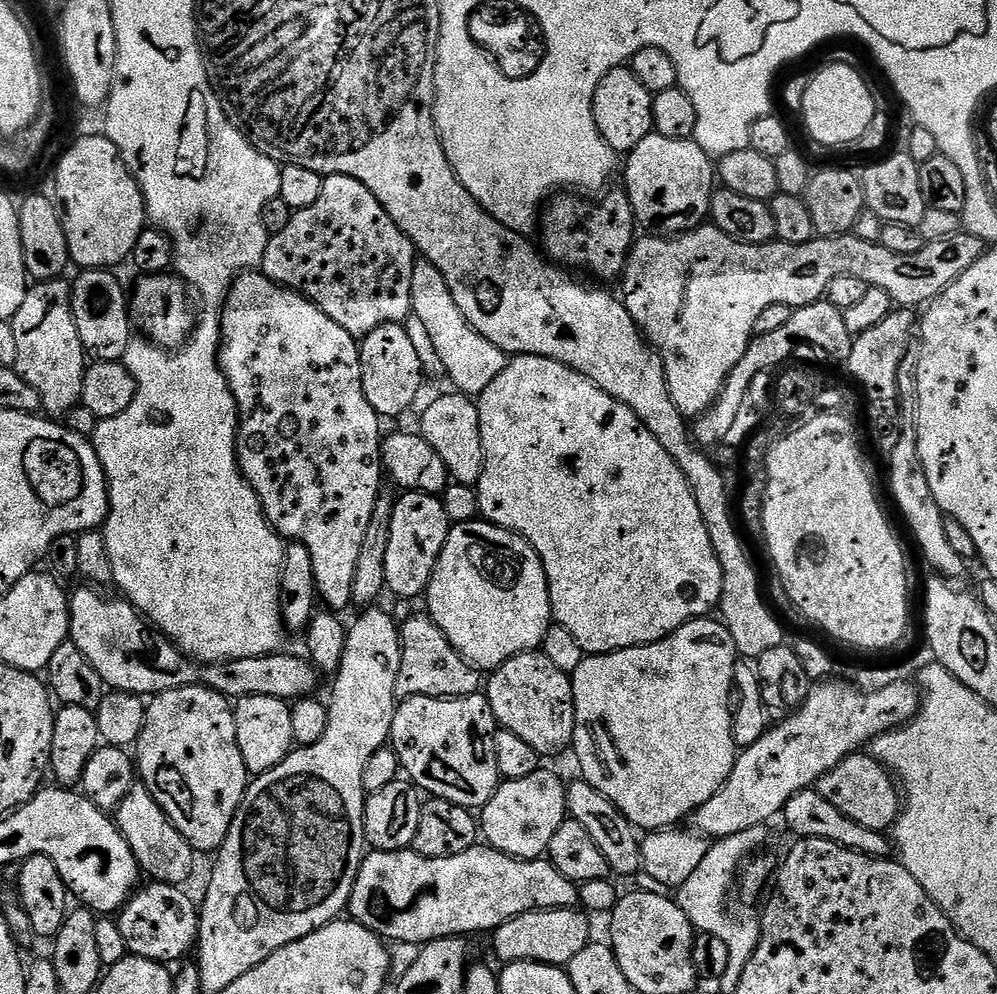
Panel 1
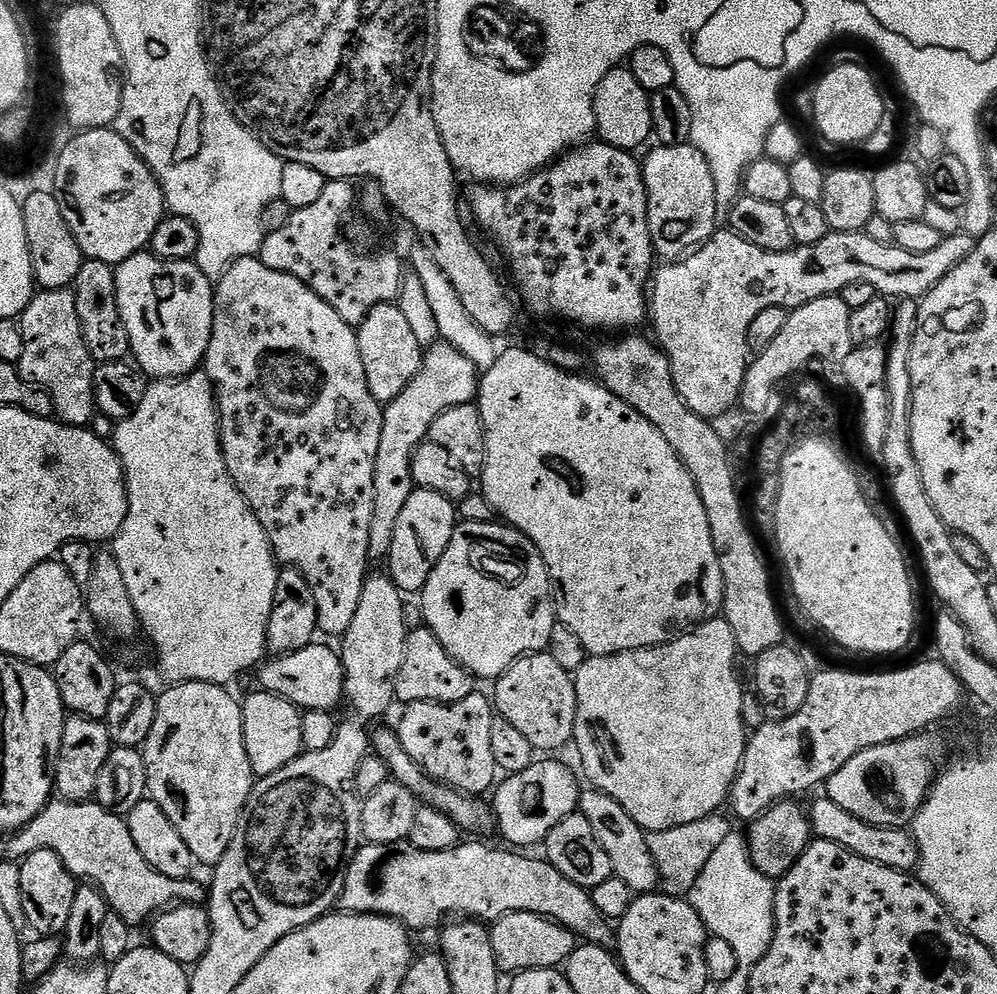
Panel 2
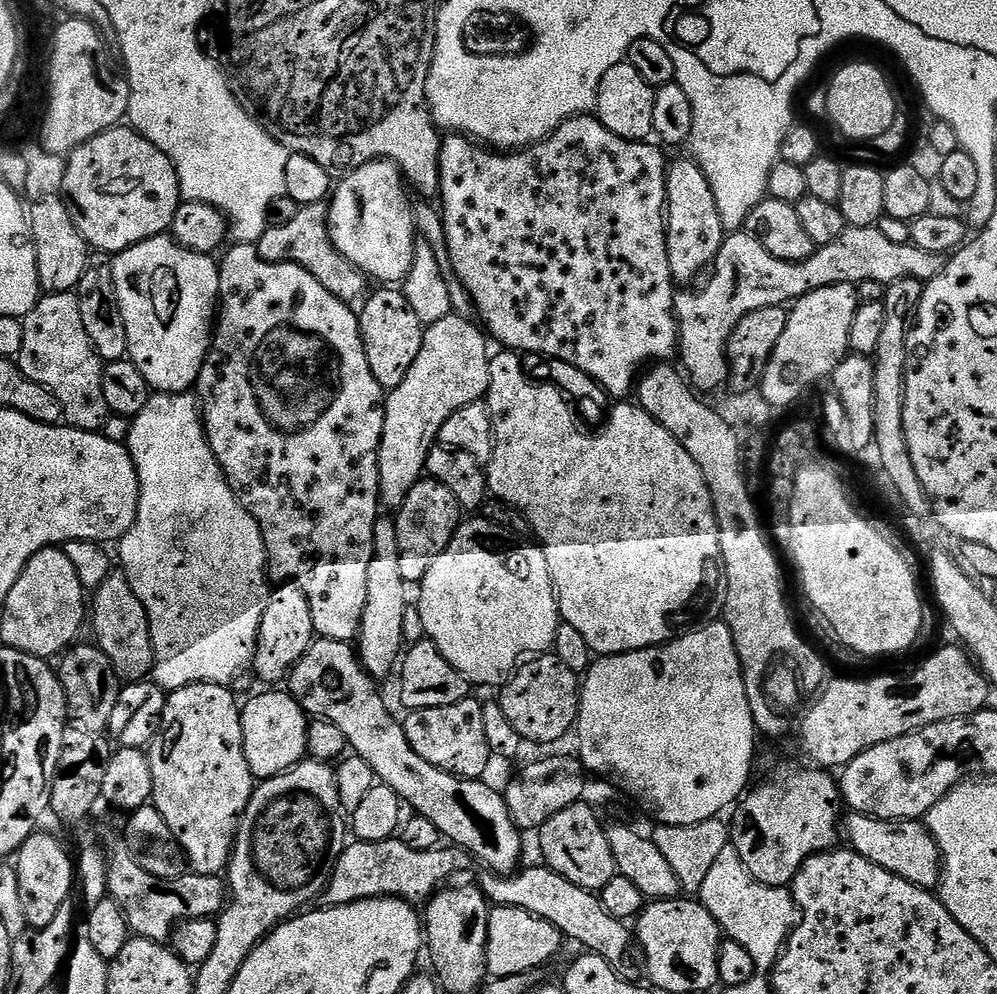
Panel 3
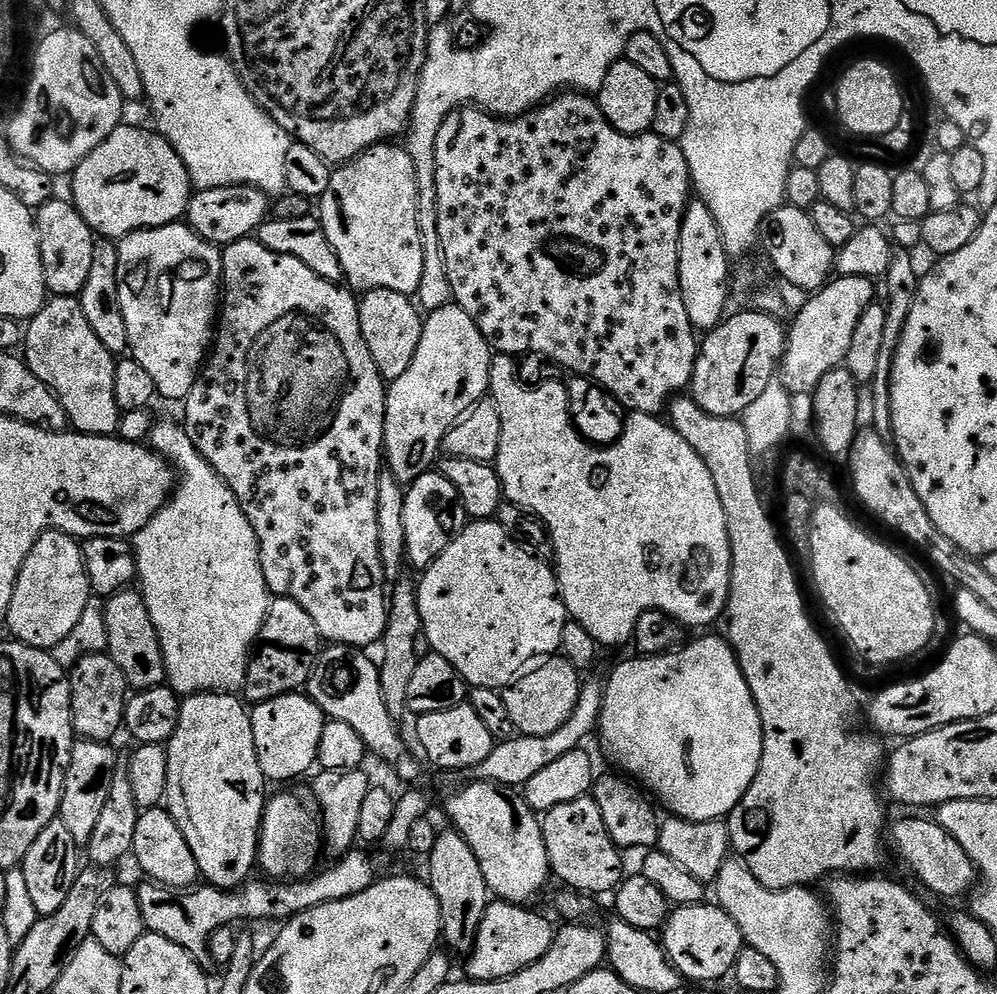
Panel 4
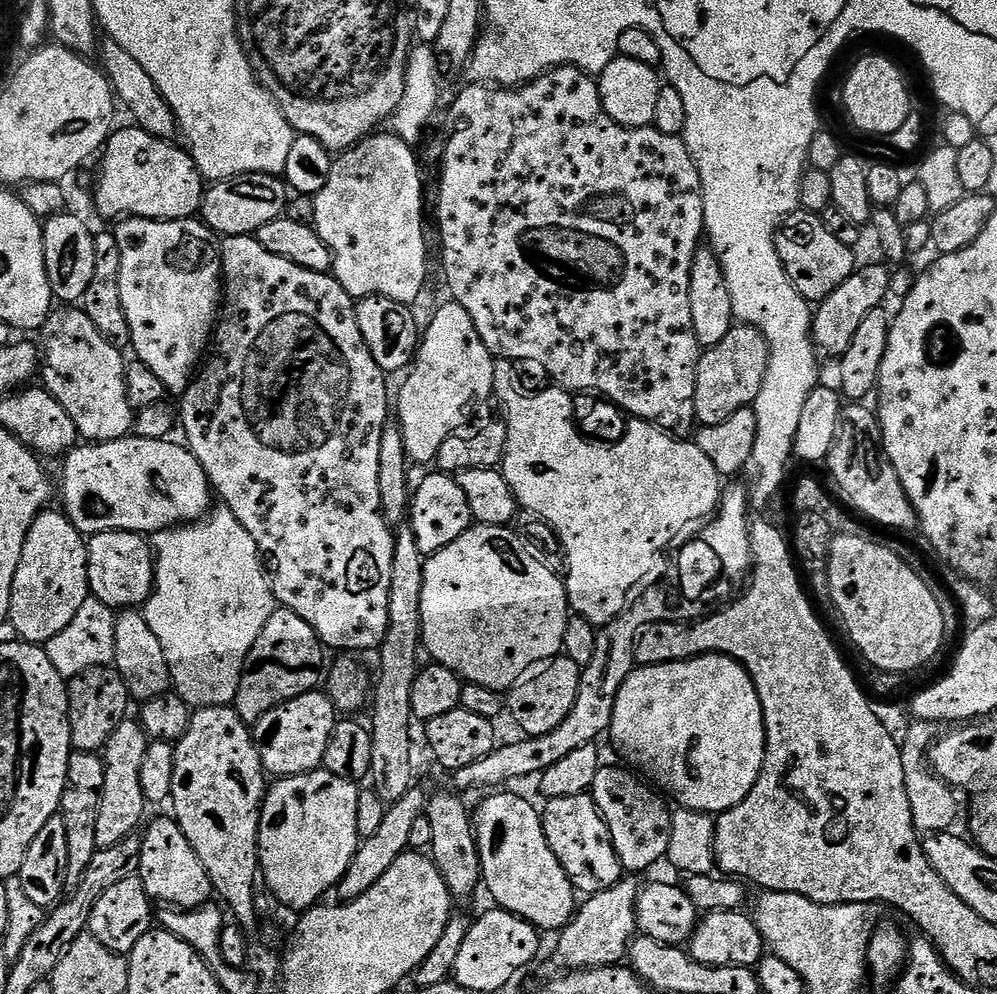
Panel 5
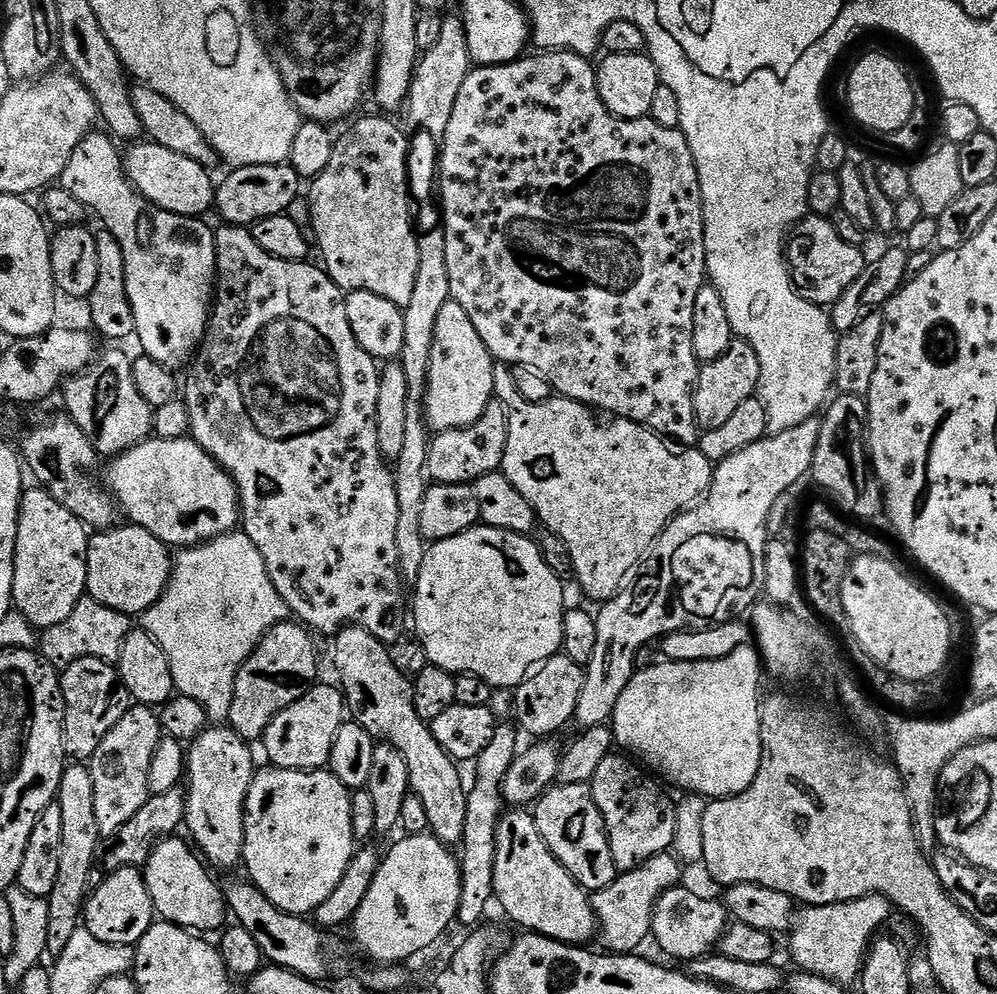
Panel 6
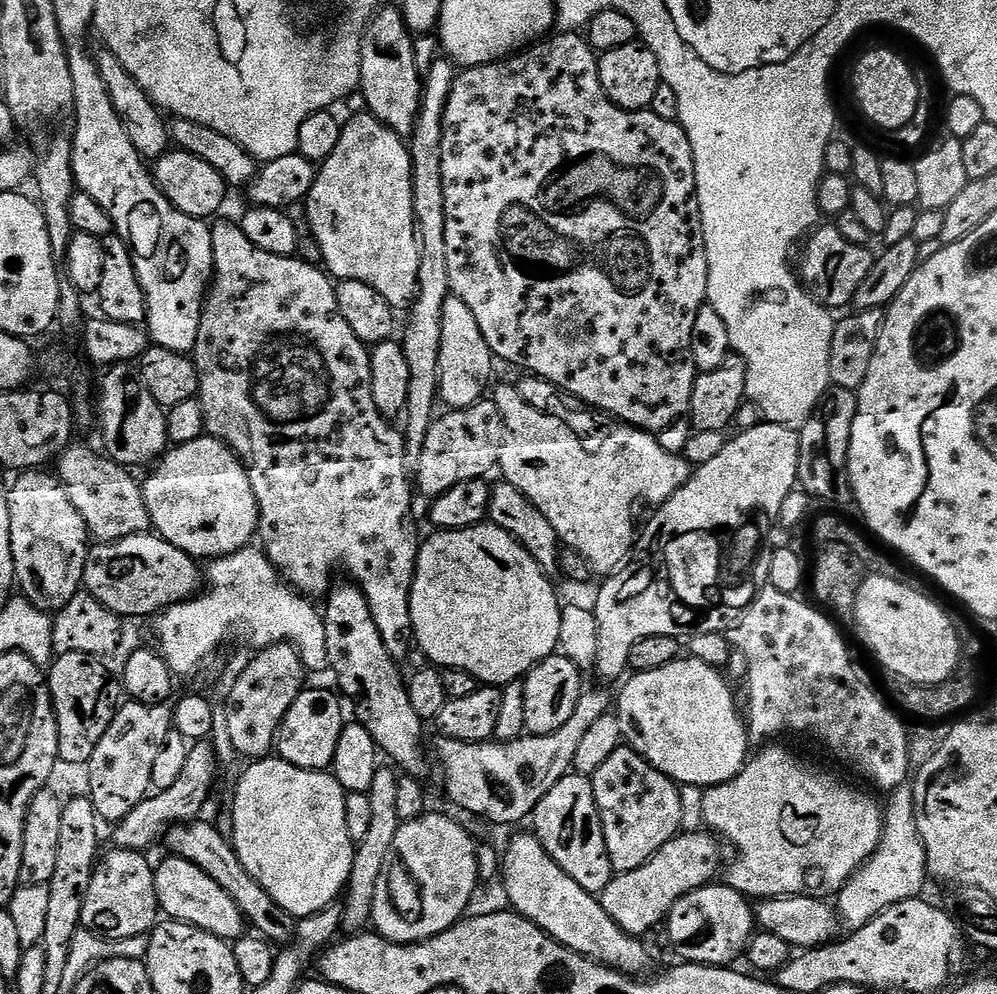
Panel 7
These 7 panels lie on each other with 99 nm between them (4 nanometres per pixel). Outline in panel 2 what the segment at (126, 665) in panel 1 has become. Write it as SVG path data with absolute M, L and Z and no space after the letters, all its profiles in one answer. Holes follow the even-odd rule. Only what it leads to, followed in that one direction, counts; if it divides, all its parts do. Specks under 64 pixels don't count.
M320 643L307 644L302 650L291 652L288 656L272 656L265 659L258 668L258 673L260 672L259 687L265 692L278 694L282 698L286 698L301 710L309 708L314 710L336 710L339 704L341 707L344 700L344 667L340 661L340 654L335 647L327 648L326 645Z

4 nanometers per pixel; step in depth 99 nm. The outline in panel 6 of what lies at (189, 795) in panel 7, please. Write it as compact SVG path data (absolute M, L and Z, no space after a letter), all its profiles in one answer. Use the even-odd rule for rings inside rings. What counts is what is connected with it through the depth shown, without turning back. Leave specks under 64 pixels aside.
M178 786L166 794L157 796L149 795L144 806L138 810L138 814L126 822L124 826L113 836L107 837L101 843L98 853L98 864L105 873L117 872L123 868L143 869L144 864L150 858L150 854L156 849L157 844L165 838L172 838L181 831L188 815L188 797L185 789Z

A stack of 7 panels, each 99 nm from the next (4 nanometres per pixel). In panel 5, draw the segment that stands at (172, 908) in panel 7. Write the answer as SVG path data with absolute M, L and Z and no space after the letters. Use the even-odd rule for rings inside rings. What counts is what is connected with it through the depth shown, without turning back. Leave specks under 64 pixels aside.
M171 815L160 816L148 829L143 829L140 841L140 870L139 878L142 886L146 886L146 894L154 902L174 908L200 908L213 899L214 891L211 884L210 874L205 866L202 866L202 859L194 852L194 847L182 834L178 822Z

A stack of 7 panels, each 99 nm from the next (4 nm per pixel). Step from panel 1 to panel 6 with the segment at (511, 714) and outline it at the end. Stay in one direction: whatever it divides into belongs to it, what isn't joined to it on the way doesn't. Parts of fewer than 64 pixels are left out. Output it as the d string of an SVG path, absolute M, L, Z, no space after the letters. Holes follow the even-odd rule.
M557 654L550 657L515 689L515 723L521 729L524 727L530 735L536 736L532 738L552 738L559 728L566 727L568 723L571 725L576 715L578 694L582 694L585 675L585 669L568 656Z

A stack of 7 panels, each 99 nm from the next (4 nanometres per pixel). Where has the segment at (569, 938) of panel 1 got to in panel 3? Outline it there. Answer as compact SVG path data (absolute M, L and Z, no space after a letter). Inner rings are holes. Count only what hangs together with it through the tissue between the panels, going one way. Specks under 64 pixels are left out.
M493 907L488 935L488 975L492 978L506 978L523 972L536 972L547 960L559 954L560 943L560 932L541 916L521 908Z

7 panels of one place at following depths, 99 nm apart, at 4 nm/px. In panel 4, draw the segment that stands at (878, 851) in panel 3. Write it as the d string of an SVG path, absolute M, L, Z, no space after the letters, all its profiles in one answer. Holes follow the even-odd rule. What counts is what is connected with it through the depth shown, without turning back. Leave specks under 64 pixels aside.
M935 819L928 820L900 820L890 828L890 848L896 851L896 856L920 879L920 884L924 888L929 888L936 896L960 896L964 891L967 893L973 887L978 873L974 862L958 846L958 842L949 834L941 824L937 824Z

